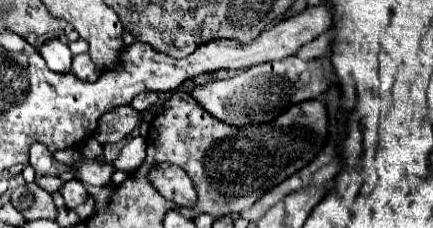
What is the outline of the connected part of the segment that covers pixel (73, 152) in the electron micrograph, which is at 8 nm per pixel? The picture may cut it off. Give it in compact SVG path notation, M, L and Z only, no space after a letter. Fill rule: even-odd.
M61 149L56 151L56 153L52 153L52 155L54 155L56 161L66 163L66 165L70 165L70 163L74 163L74 161L78 161L78 159L82 159L82 155L78 153L78 149Z

